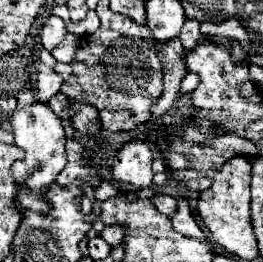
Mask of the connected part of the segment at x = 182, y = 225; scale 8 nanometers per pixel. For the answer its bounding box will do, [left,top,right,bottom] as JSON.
[171,198,205,238]

